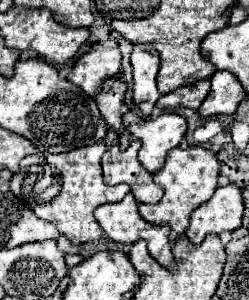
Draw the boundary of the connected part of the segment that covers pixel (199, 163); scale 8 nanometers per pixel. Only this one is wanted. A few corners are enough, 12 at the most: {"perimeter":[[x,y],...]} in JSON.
{"perimeter":[[202,146],[174,148],[154,182],[158,204],[138,204],[174,240],[212,198],[218,160]]}

